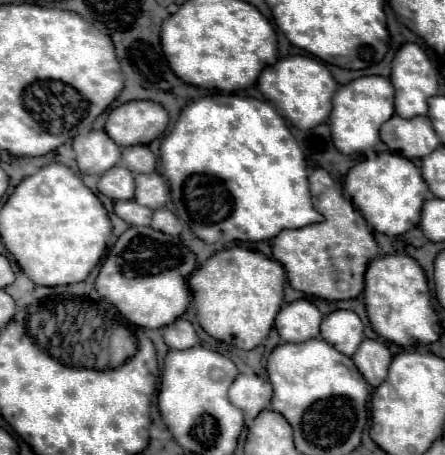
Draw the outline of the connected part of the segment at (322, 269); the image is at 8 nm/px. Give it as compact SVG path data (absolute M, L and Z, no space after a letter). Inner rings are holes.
M313 170L309 174L309 186L313 194L313 206L319 214L323 214L325 220L299 230L283 230L271 240L273 258L283 264L289 284L307 296L319 296L325 300L355 298L363 292L363 274L369 260L377 256L373 230L361 212L351 204L351 200L335 190L327 170Z

